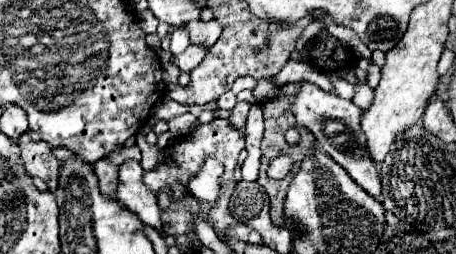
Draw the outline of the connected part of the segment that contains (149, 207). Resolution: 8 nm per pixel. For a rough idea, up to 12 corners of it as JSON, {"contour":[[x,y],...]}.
{"contour":[[139,162],[119,168],[115,196],[163,238],[157,196]]}

